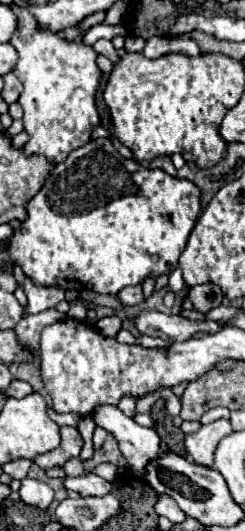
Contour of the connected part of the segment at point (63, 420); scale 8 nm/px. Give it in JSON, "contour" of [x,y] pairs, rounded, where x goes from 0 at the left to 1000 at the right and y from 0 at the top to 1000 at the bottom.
{"contour":[[[192,766],[192,780],[241,802],[314,802],[322,795],[306,780],[237,780],[208,766]]]}

